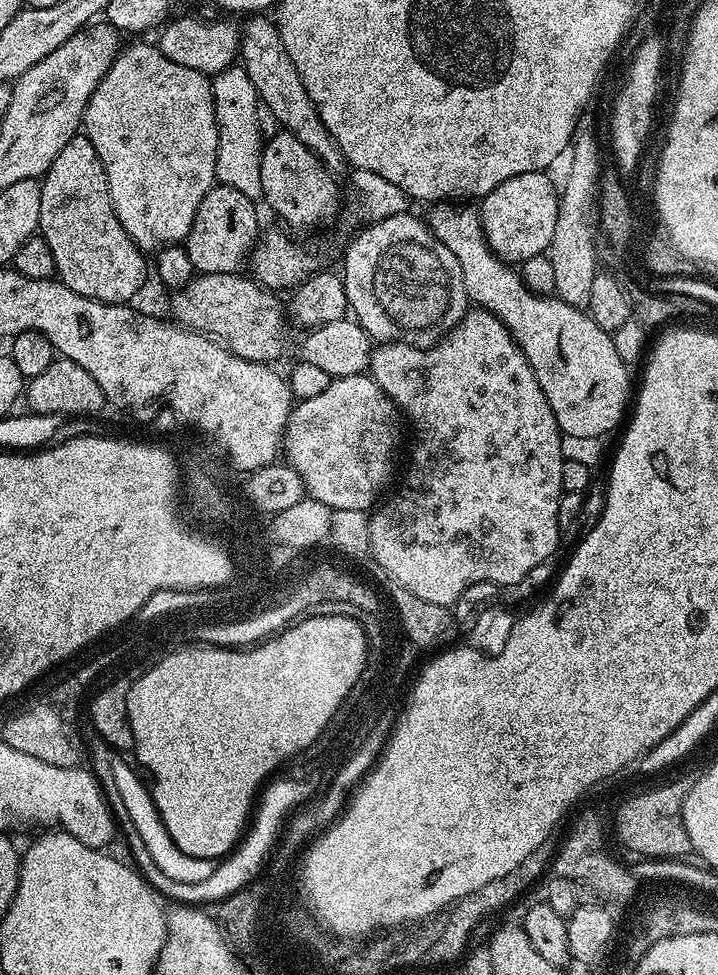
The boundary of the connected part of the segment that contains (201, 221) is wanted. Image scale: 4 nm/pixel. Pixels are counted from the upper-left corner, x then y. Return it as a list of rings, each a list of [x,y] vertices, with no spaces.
[[[217,183],[202,202],[198,202],[198,214],[188,231],[188,239],[182,247],[190,258],[197,273],[218,274],[219,272],[235,273],[240,263],[249,259],[250,253],[258,243],[262,231],[260,220],[256,217],[257,205],[246,194],[230,186]]]

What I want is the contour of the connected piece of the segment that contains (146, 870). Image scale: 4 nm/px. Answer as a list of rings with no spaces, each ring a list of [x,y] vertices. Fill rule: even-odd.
[[[107,755],[98,757],[93,764],[90,764],[90,771],[100,783],[100,789],[112,819],[116,821],[117,825],[123,826],[122,840],[124,836],[129,850],[132,851],[133,858],[131,857],[131,859],[134,861],[140,875],[148,881],[149,885],[161,897],[169,896],[170,899],[176,900],[172,902],[179,902],[184,906],[205,906],[216,901],[225,900],[236,892],[245,891],[251,885],[248,883],[269,863],[290,813],[309,799],[308,788],[302,781],[273,779],[263,789],[262,795],[259,797],[258,807],[250,820],[250,827],[243,833],[242,839],[236,847],[217,863],[214,874],[210,874],[210,878],[202,878],[202,882],[174,882],[174,878],[166,878],[166,874],[162,874],[162,870],[158,870],[158,866],[154,866],[154,858],[150,858],[138,830],[134,830],[134,826],[128,823],[128,815],[125,814],[122,806],[122,797],[118,794],[118,785],[114,782],[114,773],[110,771],[109,757]]]

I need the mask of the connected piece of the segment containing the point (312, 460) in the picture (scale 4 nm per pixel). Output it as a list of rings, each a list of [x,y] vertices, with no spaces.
[[[361,374],[359,376],[333,378],[330,382],[330,386],[326,386],[326,390],[324,390],[322,394],[318,394],[309,400],[299,401],[299,403],[293,407],[291,414],[288,416],[288,425],[284,428],[282,456],[288,467],[294,469],[294,471],[300,475],[304,483],[304,491],[311,499],[322,502],[326,507],[333,510],[358,510],[359,512],[364,512],[375,505],[374,500],[390,478],[392,462],[394,460],[394,450],[398,442],[398,422],[400,423],[400,415],[396,405],[393,404],[392,400],[373,382],[369,375]]]

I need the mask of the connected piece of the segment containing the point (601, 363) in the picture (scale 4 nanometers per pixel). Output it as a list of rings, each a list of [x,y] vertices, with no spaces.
[[[436,202],[429,208],[432,209],[429,210],[428,216],[426,215],[426,225],[429,231],[443,242],[446,250],[450,250],[454,258],[458,258],[462,266],[467,299],[473,305],[495,314],[516,339],[538,378],[538,386],[542,386],[542,394],[546,394],[546,402],[550,402],[550,410],[554,410],[554,418],[561,433],[594,439],[607,437],[607,432],[614,431],[616,427],[619,429],[630,408],[630,396],[628,400],[630,368],[622,362],[622,358],[618,358],[618,350],[614,346],[612,336],[601,330],[587,311],[570,306],[555,295],[533,294],[521,280],[519,271],[492,253],[485,241],[484,232],[480,229],[480,214],[475,207],[465,206],[460,202]]]

